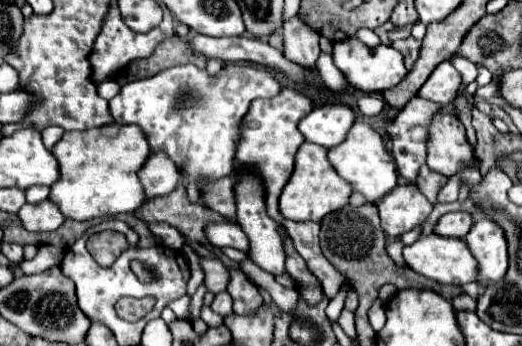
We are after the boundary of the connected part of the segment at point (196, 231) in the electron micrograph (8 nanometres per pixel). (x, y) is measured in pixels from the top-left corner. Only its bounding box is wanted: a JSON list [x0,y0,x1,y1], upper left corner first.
[136,186,230,244]

